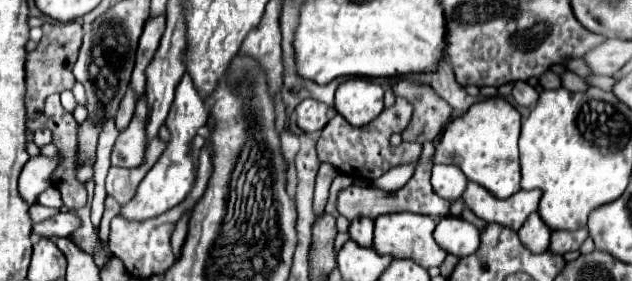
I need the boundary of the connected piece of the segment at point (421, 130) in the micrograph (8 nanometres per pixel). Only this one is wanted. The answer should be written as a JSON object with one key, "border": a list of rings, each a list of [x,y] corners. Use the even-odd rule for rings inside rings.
{"border":[[[399,80],[393,86],[395,96],[403,96],[415,106],[415,114],[401,134],[403,140],[417,140],[419,144],[435,140],[451,120],[451,106],[427,84],[417,80]]]}

